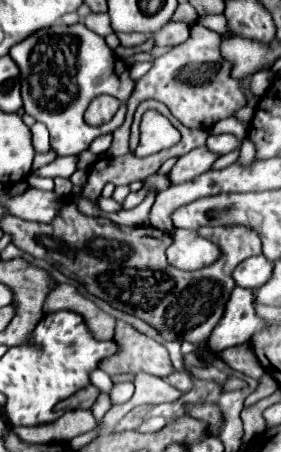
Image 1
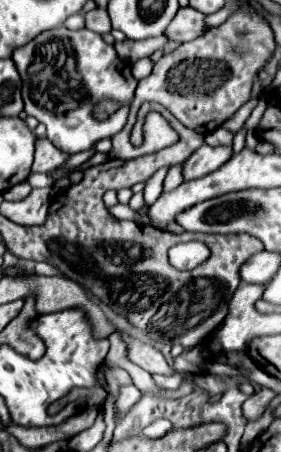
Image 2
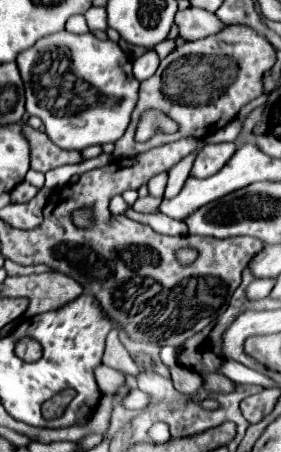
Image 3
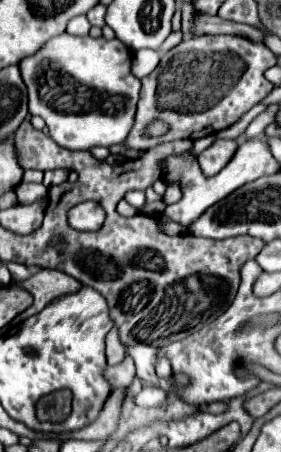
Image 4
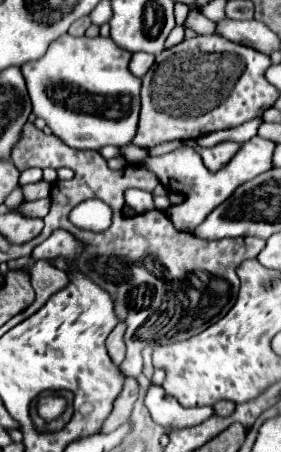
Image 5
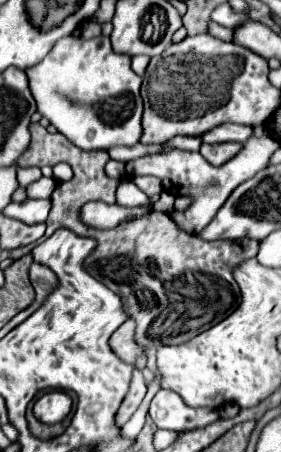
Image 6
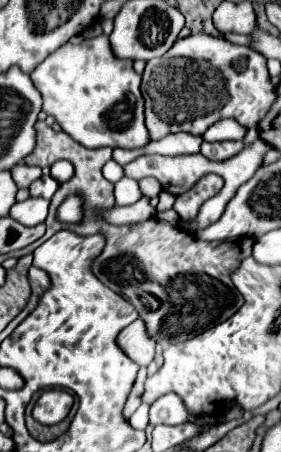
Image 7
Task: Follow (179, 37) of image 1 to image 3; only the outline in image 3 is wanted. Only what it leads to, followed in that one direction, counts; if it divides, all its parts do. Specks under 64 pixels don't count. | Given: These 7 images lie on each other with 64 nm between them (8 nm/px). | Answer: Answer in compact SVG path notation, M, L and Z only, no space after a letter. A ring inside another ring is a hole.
M192 6L176 12L176 26L178 26L178 36L188 42L206 38L206 36L218 32L220 28L224 28L224 24L220 20L216 20L216 16L212 12L204 12L204 10L192 8Z

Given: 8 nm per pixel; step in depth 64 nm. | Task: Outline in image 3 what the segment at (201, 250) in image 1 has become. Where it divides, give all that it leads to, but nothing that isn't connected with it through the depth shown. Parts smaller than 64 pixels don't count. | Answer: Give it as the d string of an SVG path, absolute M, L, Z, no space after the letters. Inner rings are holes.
M180 248L180 250L176 250L176 260L180 264L184 264L184 266L192 264L196 258L198 258L198 250L196 248Z

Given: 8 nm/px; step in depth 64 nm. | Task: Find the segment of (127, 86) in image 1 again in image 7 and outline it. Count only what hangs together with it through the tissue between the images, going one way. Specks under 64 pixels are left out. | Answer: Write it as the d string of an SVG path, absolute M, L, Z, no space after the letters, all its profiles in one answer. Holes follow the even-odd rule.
M108 36L82 40L82 44L62 44L42 64L38 64L30 78L42 96L42 110L52 116L60 128L84 148L140 148L148 144L148 130L144 126L144 100L140 94L140 76L134 72L132 62L116 58Z

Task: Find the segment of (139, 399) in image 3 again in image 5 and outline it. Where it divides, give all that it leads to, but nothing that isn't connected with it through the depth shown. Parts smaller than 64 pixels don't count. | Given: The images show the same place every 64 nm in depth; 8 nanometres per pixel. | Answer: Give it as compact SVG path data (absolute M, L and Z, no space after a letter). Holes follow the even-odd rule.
M150 384L144 396L144 406L148 408L152 418L164 428L182 428L184 424L200 424L214 414L210 406L204 408L182 408L176 404L174 396L168 396L160 386Z

